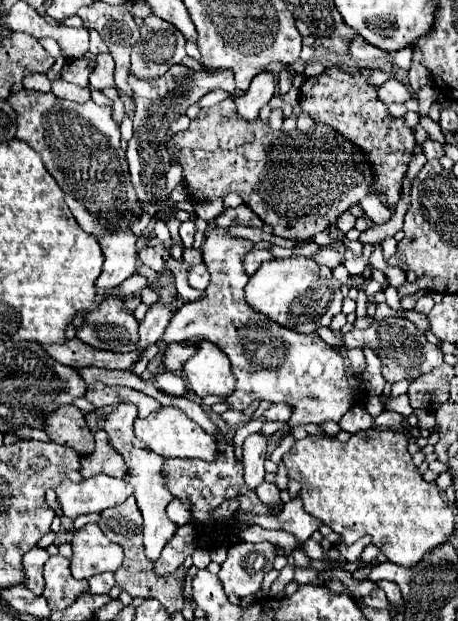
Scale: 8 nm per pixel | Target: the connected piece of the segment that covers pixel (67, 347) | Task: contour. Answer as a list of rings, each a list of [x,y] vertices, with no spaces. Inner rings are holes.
[[[66,339],[64,343],[52,343],[42,345],[44,351],[58,363],[70,365],[70,367],[102,367],[102,369],[130,369],[140,355],[138,353],[114,353],[114,351],[102,351],[94,349],[80,339]]]

